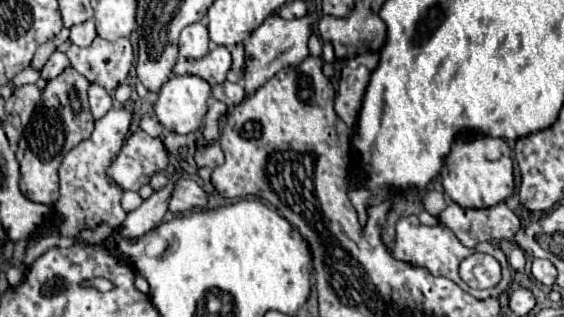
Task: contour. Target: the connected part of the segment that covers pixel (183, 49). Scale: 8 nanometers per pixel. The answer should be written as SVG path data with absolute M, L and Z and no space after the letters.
M193 23L181 31L179 55L185 59L201 59L209 53L209 33L203 23Z

